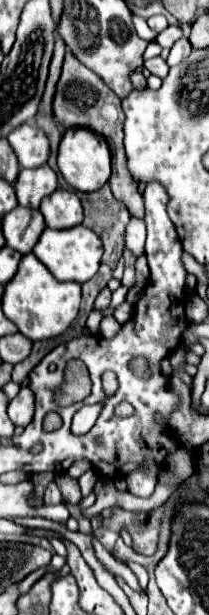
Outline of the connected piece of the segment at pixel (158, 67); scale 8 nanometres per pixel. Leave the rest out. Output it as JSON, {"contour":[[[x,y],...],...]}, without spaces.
{"contour":[[[155,56],[155,58],[145,60],[143,66],[145,66],[151,74],[155,74],[155,76],[159,76],[159,78],[165,78],[167,72],[169,72],[169,66],[167,66],[167,62],[165,62],[161,56]]]}

